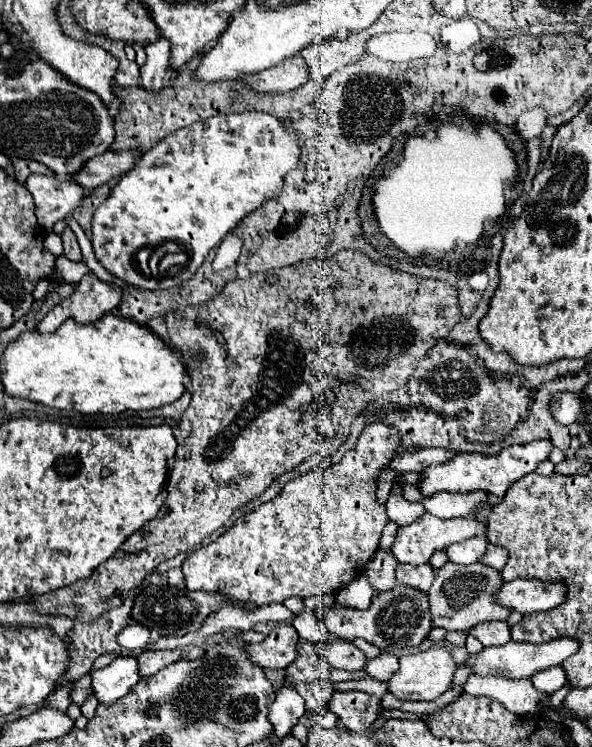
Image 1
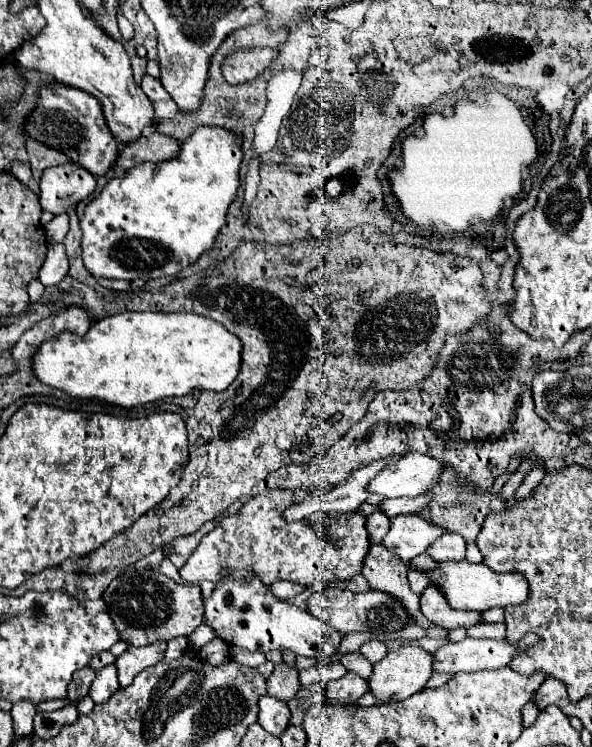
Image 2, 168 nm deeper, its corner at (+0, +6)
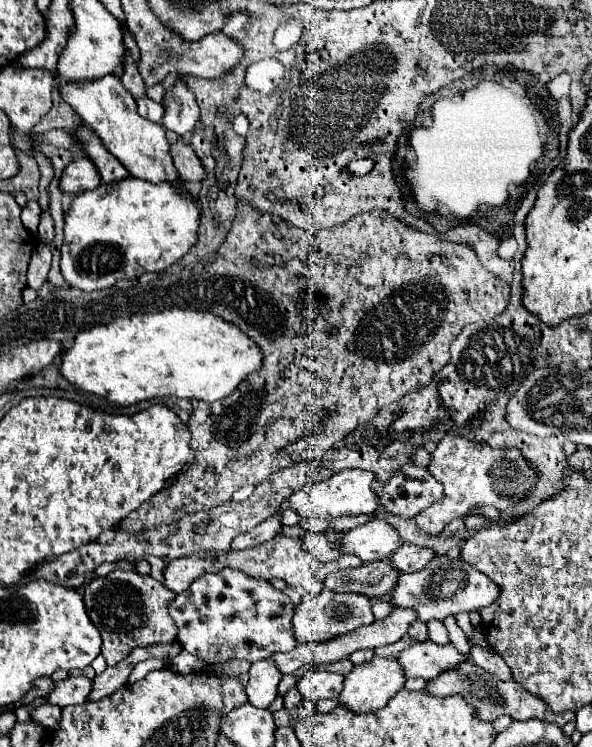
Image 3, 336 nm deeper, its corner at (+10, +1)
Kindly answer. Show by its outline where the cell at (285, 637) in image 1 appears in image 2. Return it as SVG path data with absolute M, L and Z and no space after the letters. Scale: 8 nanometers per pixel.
M231 647L231 659L249 665L249 667L259 667L261 663L265 663L265 655L263 653L251 653L247 649L239 649L239 647Z

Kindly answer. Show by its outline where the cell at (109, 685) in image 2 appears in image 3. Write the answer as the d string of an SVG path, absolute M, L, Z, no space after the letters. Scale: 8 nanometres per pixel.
M69 676L69 678L53 684L53 690L47 694L47 702L57 704L59 708L65 708L69 704L85 702L89 692L91 692L91 680L89 678Z

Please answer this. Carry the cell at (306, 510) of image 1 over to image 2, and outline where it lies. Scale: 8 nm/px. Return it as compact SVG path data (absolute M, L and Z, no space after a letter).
M335 485L299 487L295 491L269 489L253 497L251 501L247 501L247 505L243 505L243 513L235 513L235 517L225 517L209 535L201 539L197 549L187 559L185 567L179 571L183 581L187 583L199 583L205 579L219 581L219 573L227 569L227 573L235 573L235 577L251 573L251 577L259 577L267 587L279 579L313 587L315 581L319 579L323 582L323 589L315 586L313 592L321 592L328 587L327 583L355 577L357 573L361 573L363 559L371 547L369 533L365 527L367 517L363 513L359 511L351 511L347 515L325 513L323 517L319 517L329 529L329 541L323 541L317 535L313 521L307 517L293 523L287 523L283 519L283 511L293 505L299 505L305 493L327 493L333 487Z

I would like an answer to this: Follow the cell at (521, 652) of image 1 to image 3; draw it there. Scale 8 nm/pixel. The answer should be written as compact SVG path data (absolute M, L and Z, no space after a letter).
M431 640L413 644L403 652L399 652L397 656L397 662L403 668L405 678L423 678L423 680L433 680L439 672L449 670L453 666L457 668L463 660L467 660L467 656L459 654L453 644L439 646L433 644Z

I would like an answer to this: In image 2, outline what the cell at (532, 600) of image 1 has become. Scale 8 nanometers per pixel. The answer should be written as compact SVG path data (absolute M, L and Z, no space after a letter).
M469 561L439 563L439 569L429 571L429 579L443 589L451 607L465 611L487 611L493 607L519 605L525 603L529 597L527 579L521 573L495 573L483 563L481 565L473 565Z

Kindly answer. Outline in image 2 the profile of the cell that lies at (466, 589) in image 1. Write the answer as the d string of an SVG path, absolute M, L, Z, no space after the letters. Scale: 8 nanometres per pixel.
M429 585L423 593L421 593L421 613L439 627L445 629L471 629L475 625L481 625L481 613L463 613L457 609L451 609L447 605L447 597L443 597L443 593L439 593L439 589L435 589L435 585Z

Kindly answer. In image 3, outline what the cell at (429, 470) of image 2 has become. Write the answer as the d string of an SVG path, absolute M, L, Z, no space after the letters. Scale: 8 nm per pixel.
M345 470L329 480L305 486L297 492L293 492L287 500L287 506L293 508L301 518L321 518L321 520L333 520L341 516L357 516L357 514L373 514L379 504L377 496L373 494L375 488L375 474L367 470Z

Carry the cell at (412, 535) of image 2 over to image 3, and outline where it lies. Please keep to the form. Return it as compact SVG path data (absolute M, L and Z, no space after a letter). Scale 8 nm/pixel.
M369 520L353 530L327 528L323 534L331 548L339 550L341 554L353 554L363 562L387 560L389 554L401 546L399 534L385 520Z

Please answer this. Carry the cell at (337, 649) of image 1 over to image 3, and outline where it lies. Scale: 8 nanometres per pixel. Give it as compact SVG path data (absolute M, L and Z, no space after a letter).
M223 568L213 574L203 574L187 590L177 594L173 598L173 602L169 602L169 616L175 620L175 624L179 628L177 642L181 644L181 648L187 650L189 654L197 656L205 664L213 666L213 664L227 662L233 658L257 662L257 660L269 658L273 652L293 650L293 646L297 646L297 640L293 638L293 632L291 632L293 608L295 606L293 606L291 598L285 592L273 588L269 582L251 578L251 576L243 574L241 570Z

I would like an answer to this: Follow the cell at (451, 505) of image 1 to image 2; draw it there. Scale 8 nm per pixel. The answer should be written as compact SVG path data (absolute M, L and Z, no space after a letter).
M419 495L413 499L385 499L379 503L379 509L389 517L397 517L401 513L419 513L431 503L431 495Z

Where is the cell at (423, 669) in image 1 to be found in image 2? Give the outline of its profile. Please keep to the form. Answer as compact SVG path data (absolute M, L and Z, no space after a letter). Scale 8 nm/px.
M403 645L399 649L389 651L383 661L373 665L373 673L369 677L371 693L377 697L379 703L403 701L413 693L419 693L419 689L423 689L429 677L433 675L433 659L435 659L433 653L427 653L419 645Z

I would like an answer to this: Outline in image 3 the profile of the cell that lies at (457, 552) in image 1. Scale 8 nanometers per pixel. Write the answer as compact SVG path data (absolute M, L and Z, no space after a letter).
M403 544L399 546L399 550L395 550L391 556L389 556L389 564L405 574L405 572L417 572L421 570L431 558L433 558L433 550L427 550L427 548L419 548L419 546L413 546L413 544Z

